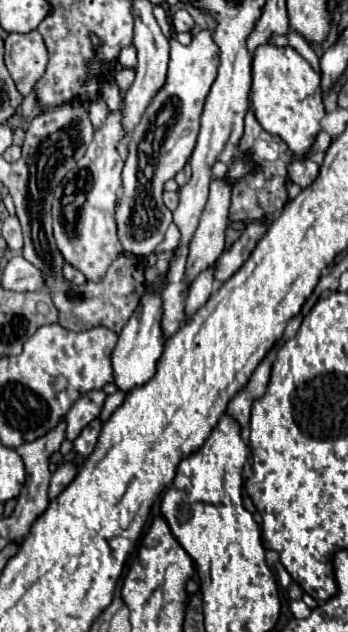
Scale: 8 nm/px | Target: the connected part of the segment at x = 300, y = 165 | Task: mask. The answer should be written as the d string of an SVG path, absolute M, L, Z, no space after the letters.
M295 158L289 164L289 180L301 188L307 188L319 174L319 166L311 158Z

